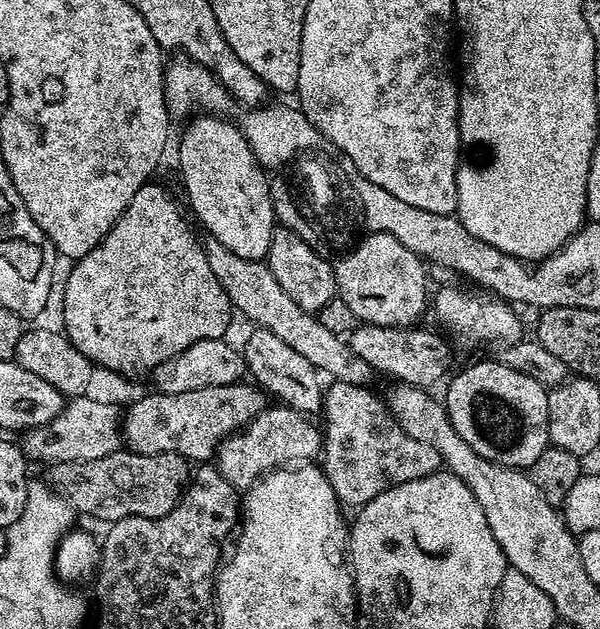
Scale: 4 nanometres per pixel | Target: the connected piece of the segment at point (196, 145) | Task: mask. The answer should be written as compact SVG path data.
M205 113L192 118L187 125L179 139L179 171L183 174L183 191L187 194L192 213L199 218L200 225L207 230L206 234L221 241L229 253L237 253L237 257L242 259L266 260L269 241L273 241L277 226L268 172L257 161L243 130L232 120L230 123L227 117Z

